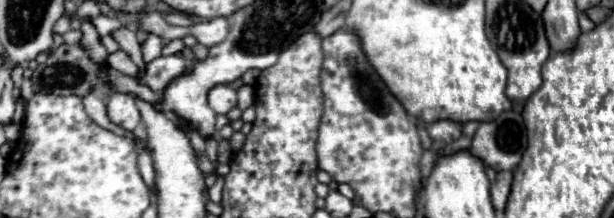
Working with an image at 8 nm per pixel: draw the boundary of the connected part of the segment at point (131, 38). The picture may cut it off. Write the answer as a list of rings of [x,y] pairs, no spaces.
[[[120,27],[114,33],[114,39],[118,41],[120,49],[126,51],[132,57],[132,61],[138,65],[139,69],[145,70],[146,64],[143,61],[142,51],[140,51],[140,37],[138,37],[138,33],[134,33],[134,31],[126,29],[126,27]]]

